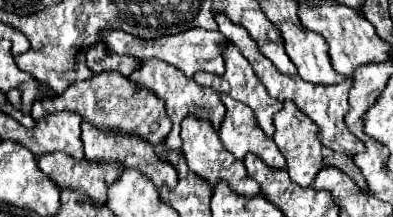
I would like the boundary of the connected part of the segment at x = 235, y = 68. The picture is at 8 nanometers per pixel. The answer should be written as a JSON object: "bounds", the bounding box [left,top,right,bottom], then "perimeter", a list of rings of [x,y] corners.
{"bounds":[194,45,282,137],"perimeter":[[[234,45],[226,47],[226,49],[224,49],[224,55],[226,55],[226,73],[224,73],[222,77],[216,77],[216,75],[212,75],[212,73],[196,73],[196,75],[194,75],[194,81],[200,83],[200,85],[206,85],[206,87],[212,87],[212,89],[216,89],[218,93],[226,93],[226,95],[230,95],[232,99],[238,99],[238,101],[242,101],[244,105],[248,105],[248,107],[254,111],[256,125],[266,133],[266,137],[272,137],[272,135],[274,135],[272,117],[274,117],[274,113],[278,113],[278,111],[282,109],[282,103],[276,101],[276,99],[272,99],[272,97],[266,93],[264,85],[262,85],[260,79],[254,75],[250,63],[242,57],[242,53],[240,53]]]}

